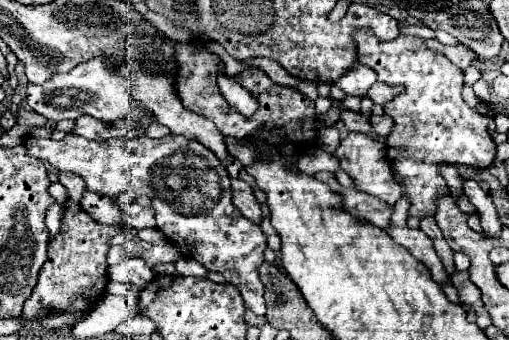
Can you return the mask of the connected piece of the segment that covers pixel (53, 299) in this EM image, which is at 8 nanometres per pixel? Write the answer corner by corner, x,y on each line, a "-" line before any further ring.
59,172
59,182
67,190
67,202
65,212
61,218
61,230
57,236
53,236
47,244
47,262
39,270
37,286
33,288
29,300
25,300
23,306
23,318
33,320
39,310
51,308
59,310
63,314
69,312
89,312
93,306
105,296
107,286
107,250
109,240
123,232
123,228
113,226
99,226
93,222
75,197
82,196
85,191
84,180
73,172

